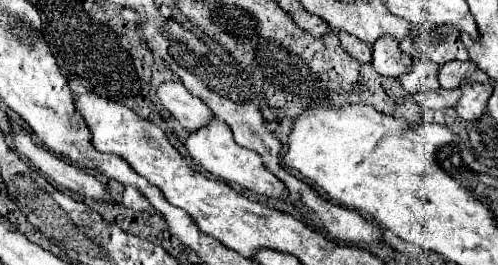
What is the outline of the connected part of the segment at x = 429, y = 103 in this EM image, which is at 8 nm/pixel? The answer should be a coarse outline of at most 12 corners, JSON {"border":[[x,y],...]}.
{"border":[[460,89],[420,91],[416,101],[428,109],[454,107]]}

